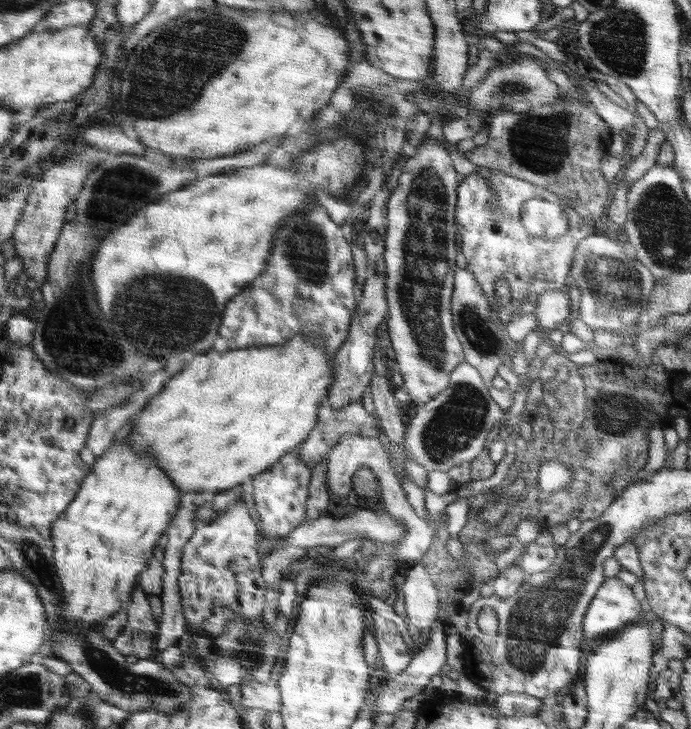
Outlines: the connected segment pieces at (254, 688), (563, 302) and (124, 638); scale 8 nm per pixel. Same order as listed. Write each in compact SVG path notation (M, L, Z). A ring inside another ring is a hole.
M242 682L239 683L242 699L240 704L247 710L252 708L263 708L269 712L279 712L282 708L280 689L273 684Z
M550 290L538 296L534 317L538 321L538 329L551 331L564 327L570 321L572 314L572 303L565 294L557 290Z
M137 582L131 594L131 600L125 605L126 625L121 634L112 640L117 652L125 657L155 658L154 644L157 640L160 621L154 617L146 597L146 592Z

